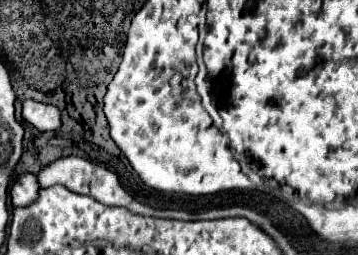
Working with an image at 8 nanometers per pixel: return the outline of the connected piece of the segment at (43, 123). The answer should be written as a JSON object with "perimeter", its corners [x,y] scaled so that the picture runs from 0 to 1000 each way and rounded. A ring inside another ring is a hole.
{"perimeter":[[[75,388],[64,404],[64,467],[98,490],[109,514],[154,514],[170,498],[170,435],[154,412]]]}

